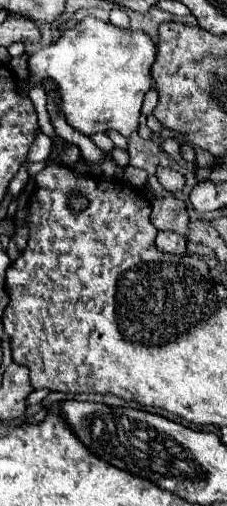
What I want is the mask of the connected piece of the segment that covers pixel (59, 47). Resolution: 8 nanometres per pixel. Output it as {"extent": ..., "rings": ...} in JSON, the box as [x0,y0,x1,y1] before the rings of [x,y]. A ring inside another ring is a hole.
{"extent":[28,16,156,139],"rings":[[[86,16],[76,28],[66,30],[60,40],[32,54],[28,71],[30,80],[56,80],[62,112],[72,128],[86,136],[116,130],[128,139],[138,128],[144,94],[152,88],[150,66],[154,58],[156,46],[144,32],[120,30],[94,16]]]}

